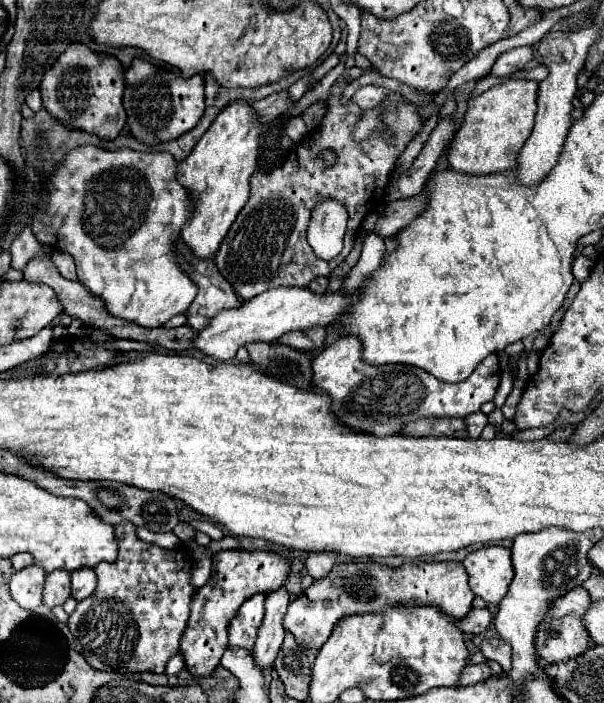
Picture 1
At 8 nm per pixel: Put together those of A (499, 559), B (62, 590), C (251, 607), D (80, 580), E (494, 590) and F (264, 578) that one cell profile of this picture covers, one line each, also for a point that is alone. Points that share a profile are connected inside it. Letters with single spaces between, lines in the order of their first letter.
A E
B
C
D
F

